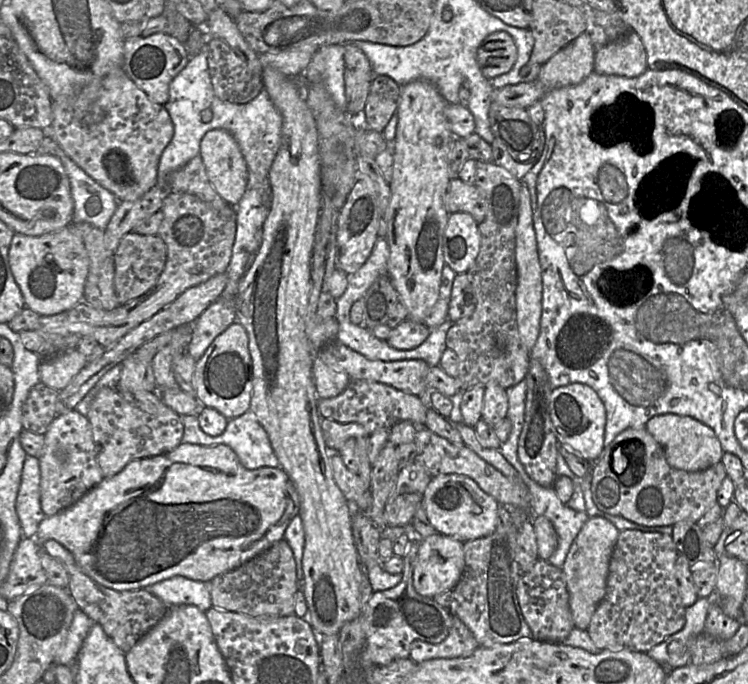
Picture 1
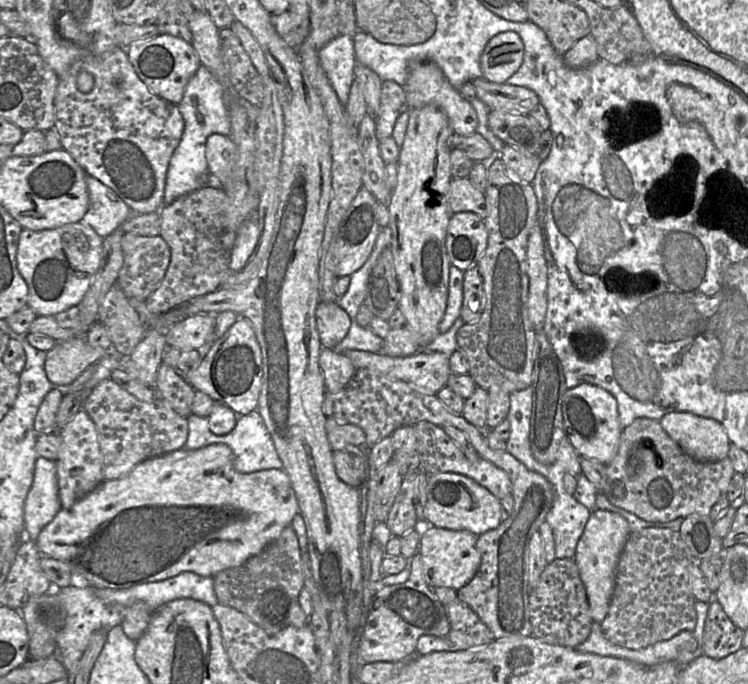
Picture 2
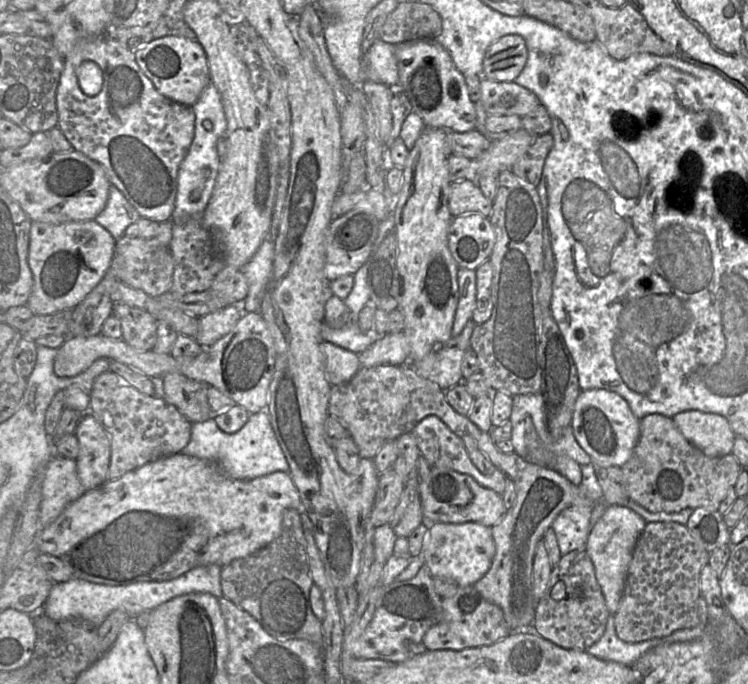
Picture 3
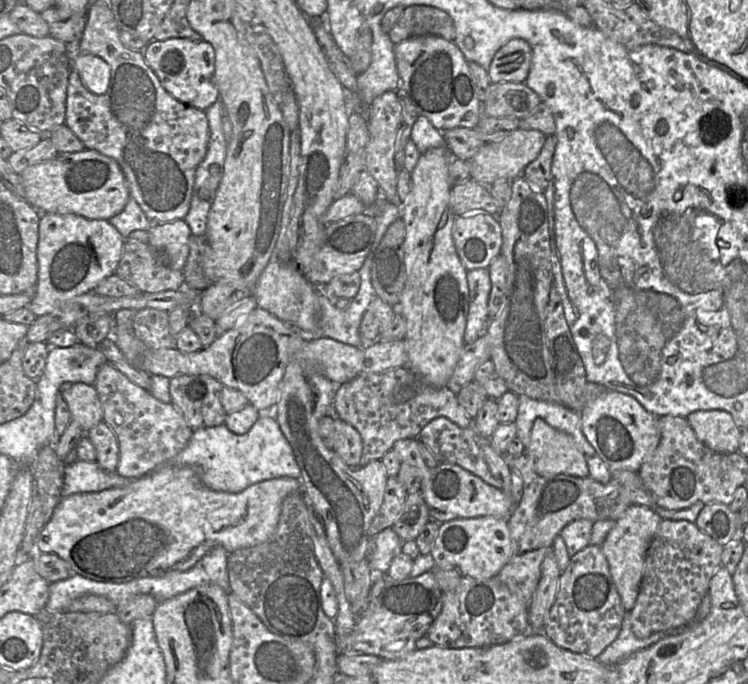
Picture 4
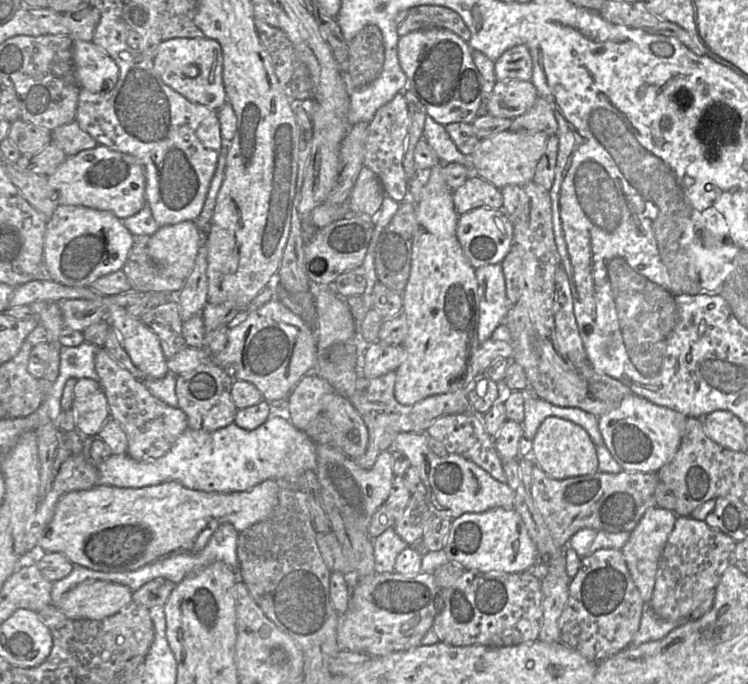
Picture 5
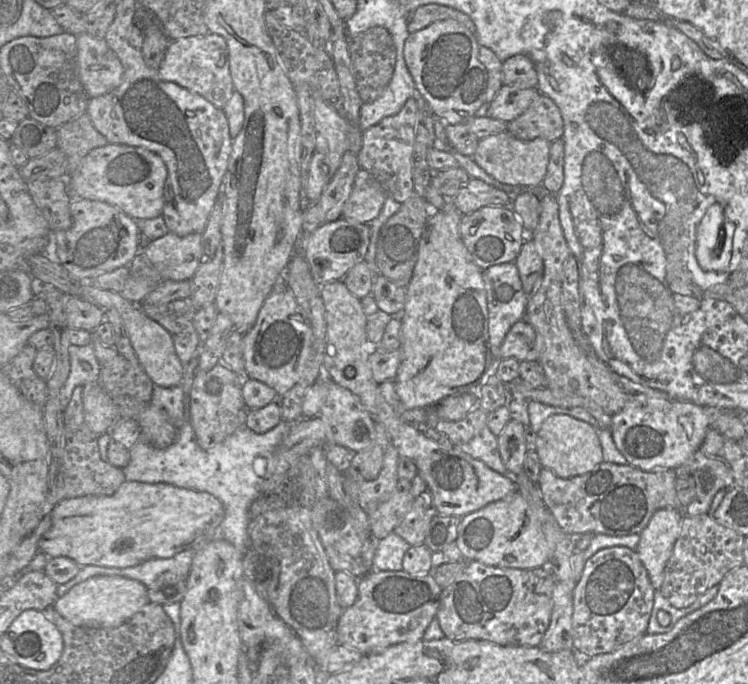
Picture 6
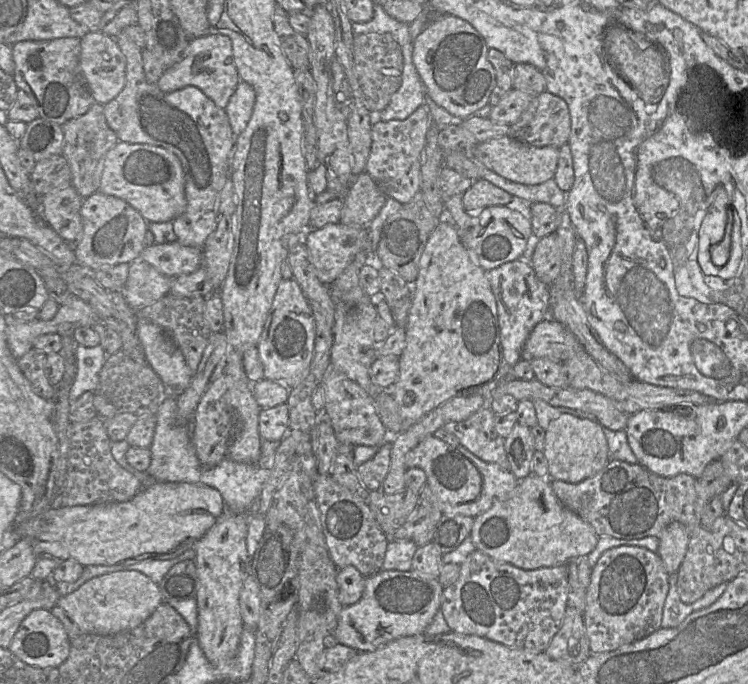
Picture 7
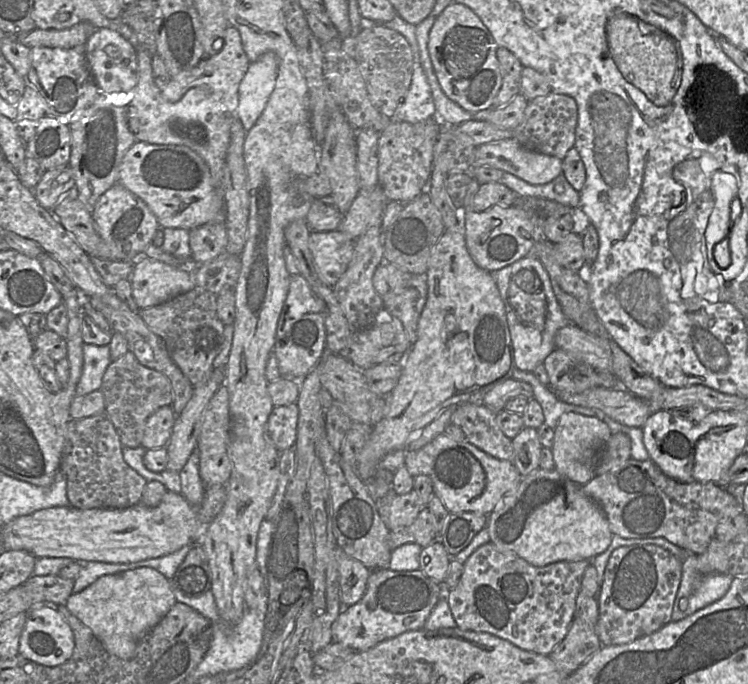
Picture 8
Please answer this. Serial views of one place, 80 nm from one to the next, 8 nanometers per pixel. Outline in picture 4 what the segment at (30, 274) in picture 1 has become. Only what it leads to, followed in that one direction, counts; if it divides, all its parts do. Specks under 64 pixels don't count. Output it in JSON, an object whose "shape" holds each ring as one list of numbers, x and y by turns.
{"shape":[[43,213,37,246,38,278,29,310,35,316,57,315,69,300,93,292,100,282,115,272,125,241,109,220]]}

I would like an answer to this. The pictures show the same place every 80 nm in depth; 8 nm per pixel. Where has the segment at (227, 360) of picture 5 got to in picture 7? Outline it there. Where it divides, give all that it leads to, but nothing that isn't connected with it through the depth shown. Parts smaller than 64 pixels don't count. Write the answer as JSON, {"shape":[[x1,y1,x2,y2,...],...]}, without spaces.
{"shape":[[293,278,282,280,256,344,264,379,277,381,290,389,308,374,315,347,315,322,311,307,300,285]]}

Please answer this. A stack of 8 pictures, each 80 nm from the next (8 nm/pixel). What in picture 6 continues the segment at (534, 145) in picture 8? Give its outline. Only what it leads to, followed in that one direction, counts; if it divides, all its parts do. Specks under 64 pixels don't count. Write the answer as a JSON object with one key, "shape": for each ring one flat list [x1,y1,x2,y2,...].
{"shape":[[539,93,522,115,508,123,507,130,524,141,542,138,553,142,562,138,564,123,555,102,547,95]]}

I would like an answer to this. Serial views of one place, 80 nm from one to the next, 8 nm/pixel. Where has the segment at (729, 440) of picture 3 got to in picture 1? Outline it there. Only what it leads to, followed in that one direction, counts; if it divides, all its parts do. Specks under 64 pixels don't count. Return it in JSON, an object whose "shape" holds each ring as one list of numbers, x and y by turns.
{"shape":[[657,415,646,422,645,428,663,447,667,462,675,469,688,472,706,470,719,463,724,455,713,429,690,416]]}

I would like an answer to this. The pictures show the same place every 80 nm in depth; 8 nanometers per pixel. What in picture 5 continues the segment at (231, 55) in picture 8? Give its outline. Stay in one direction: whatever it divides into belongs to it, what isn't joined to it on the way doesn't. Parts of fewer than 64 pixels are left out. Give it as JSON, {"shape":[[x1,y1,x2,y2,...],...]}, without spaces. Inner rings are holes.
{"shape":[[207,37,173,38,162,41,152,61,154,70,161,80,189,101,216,111,227,101,223,84,223,54,218,41],[188,65,198,67,197,76,190,78,185,74]]}

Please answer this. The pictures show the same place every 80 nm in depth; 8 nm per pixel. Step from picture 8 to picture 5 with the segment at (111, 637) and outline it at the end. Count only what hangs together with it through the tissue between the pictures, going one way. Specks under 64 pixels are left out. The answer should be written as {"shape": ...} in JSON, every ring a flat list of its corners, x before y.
{"shape":[[88,580,64,593,54,606,72,620,101,620,117,614,132,600,133,592,125,585]]}

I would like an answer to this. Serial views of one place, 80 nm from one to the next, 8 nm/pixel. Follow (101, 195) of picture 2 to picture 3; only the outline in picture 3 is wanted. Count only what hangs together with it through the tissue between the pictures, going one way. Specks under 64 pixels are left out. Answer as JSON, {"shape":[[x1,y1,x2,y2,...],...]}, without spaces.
{"shape":[[111,185,106,206,94,220,117,240,124,235,126,228,140,217,125,196]]}

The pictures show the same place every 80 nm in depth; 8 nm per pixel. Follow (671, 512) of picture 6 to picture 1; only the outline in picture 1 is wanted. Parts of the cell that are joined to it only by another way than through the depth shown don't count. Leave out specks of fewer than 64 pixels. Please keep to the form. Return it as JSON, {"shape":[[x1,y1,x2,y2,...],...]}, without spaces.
{"shape":[[589,517,574,539,561,566,567,590,572,619,577,629,587,629,591,617,606,593,609,563,620,530,608,519]]}

